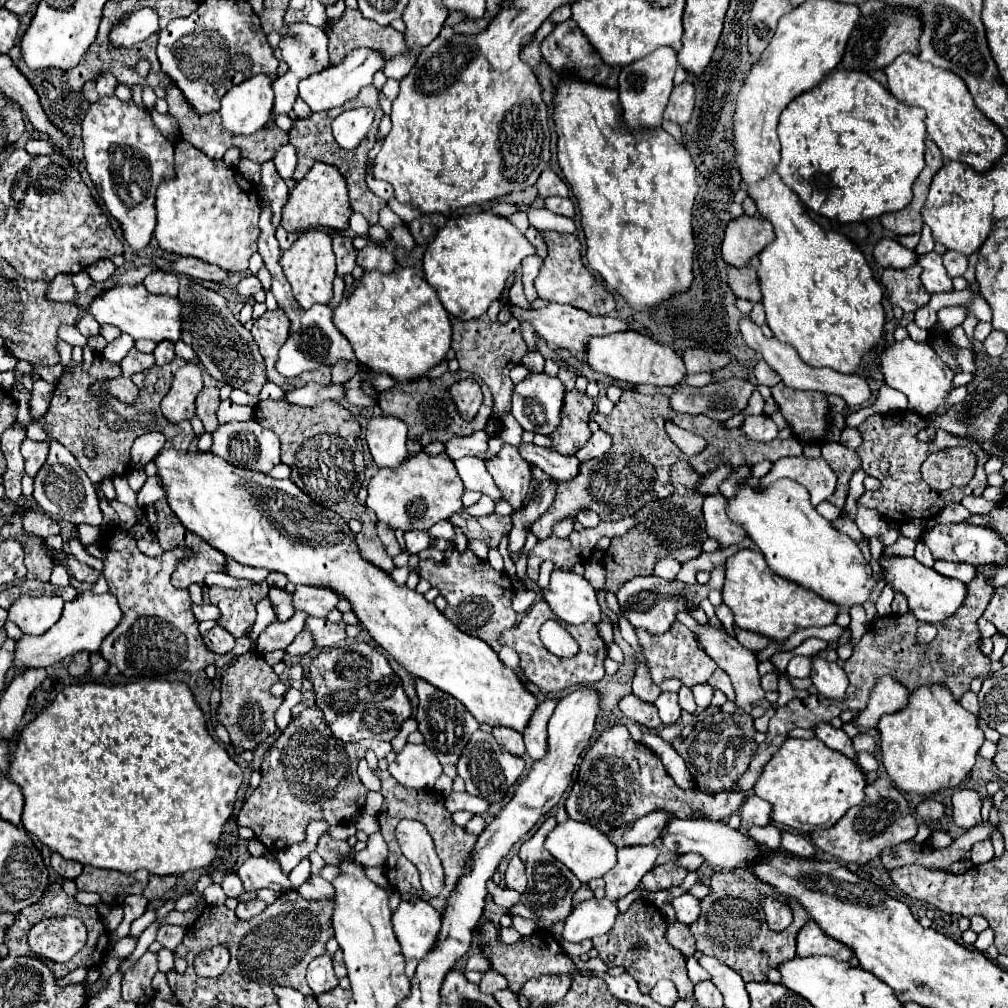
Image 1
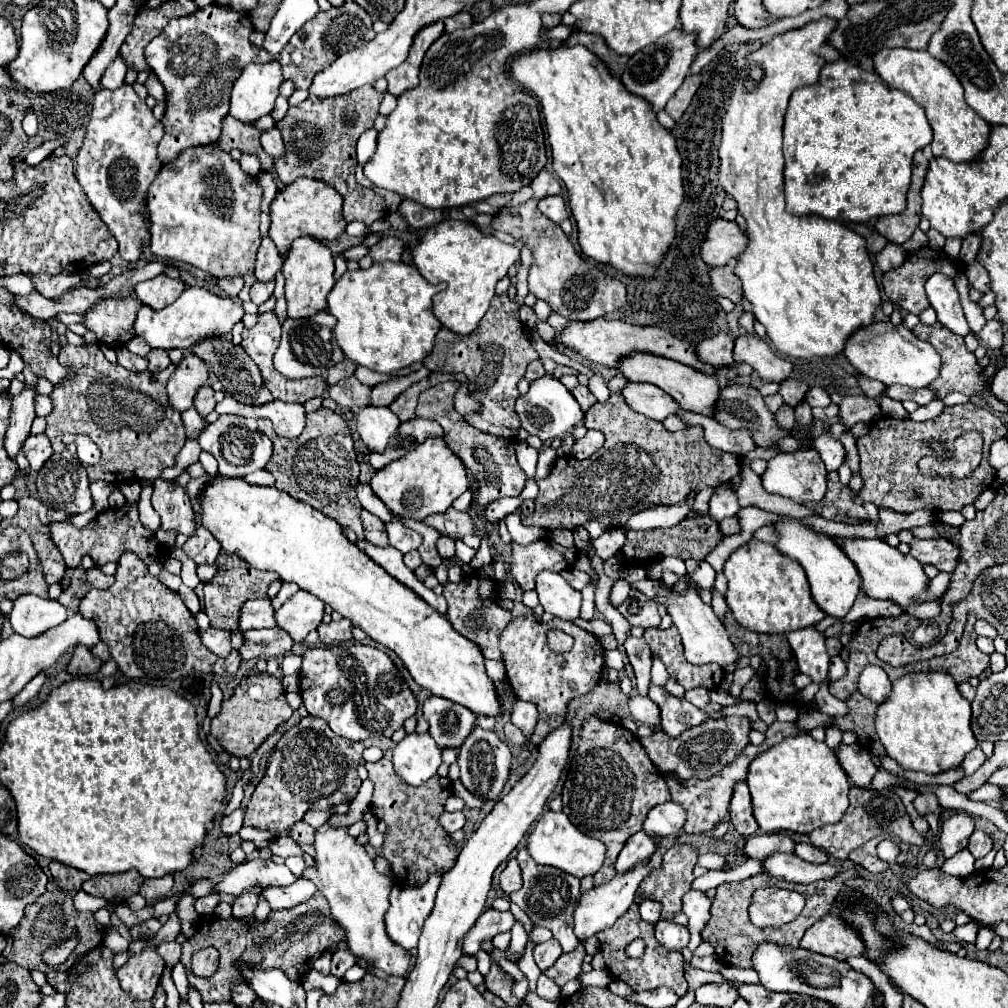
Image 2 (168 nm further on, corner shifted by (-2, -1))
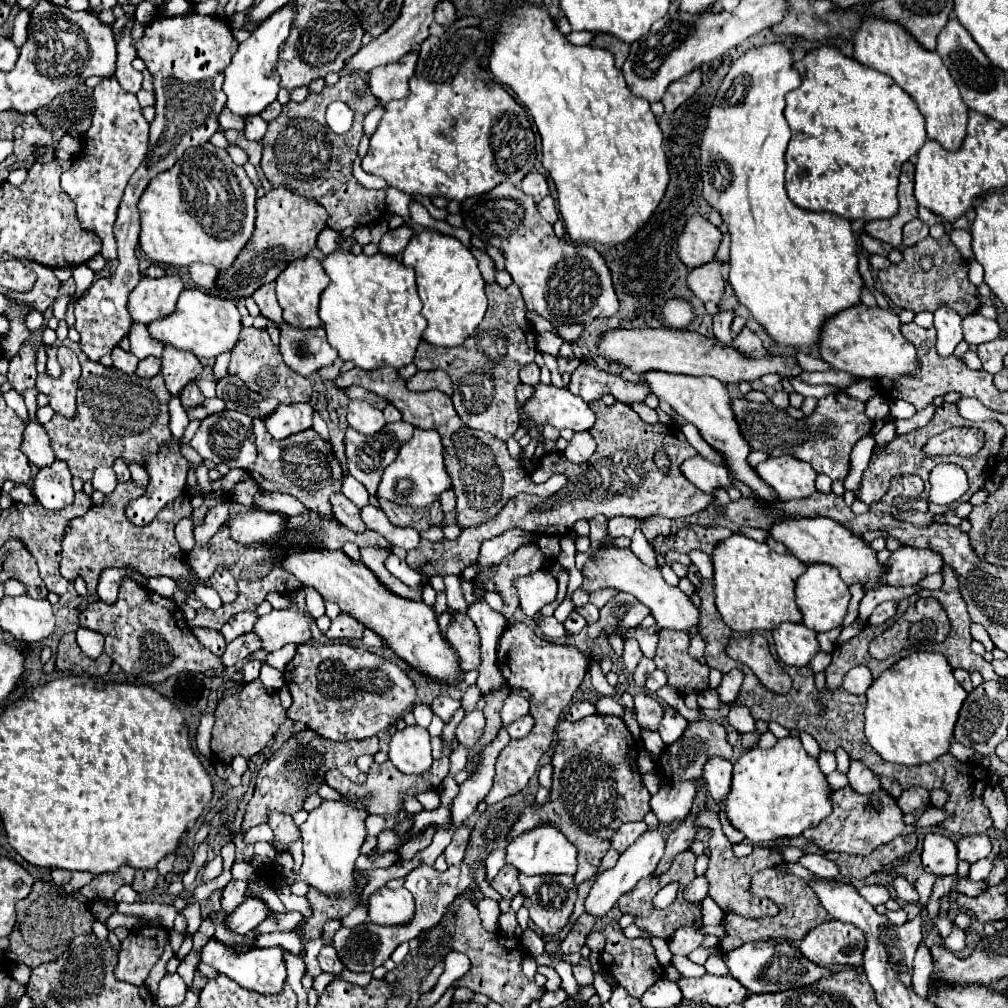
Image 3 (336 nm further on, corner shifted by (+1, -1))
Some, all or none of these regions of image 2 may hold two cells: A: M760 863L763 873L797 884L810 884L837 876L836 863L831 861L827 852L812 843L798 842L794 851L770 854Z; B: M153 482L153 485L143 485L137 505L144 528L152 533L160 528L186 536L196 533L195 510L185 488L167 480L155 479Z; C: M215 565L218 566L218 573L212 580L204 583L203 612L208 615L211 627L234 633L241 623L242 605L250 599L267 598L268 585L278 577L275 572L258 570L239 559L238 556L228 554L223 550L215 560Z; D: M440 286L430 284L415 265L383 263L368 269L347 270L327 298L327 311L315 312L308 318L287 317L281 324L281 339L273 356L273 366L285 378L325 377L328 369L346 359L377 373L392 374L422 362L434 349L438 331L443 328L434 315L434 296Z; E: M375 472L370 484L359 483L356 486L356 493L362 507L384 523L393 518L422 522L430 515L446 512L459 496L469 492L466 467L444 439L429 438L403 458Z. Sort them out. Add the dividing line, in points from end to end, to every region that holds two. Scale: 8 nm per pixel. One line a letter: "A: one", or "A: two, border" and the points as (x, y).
A: two, border (793, 853), (812, 863), (831, 861)
B: two, border (153, 485), (150, 502), (153, 509), (159, 515), (161, 527)
C: one
D: two, border (327, 310), (336, 321), (333, 328), (334, 339), (347, 358)
E: two, border (370, 484), (375, 495), (394, 517)

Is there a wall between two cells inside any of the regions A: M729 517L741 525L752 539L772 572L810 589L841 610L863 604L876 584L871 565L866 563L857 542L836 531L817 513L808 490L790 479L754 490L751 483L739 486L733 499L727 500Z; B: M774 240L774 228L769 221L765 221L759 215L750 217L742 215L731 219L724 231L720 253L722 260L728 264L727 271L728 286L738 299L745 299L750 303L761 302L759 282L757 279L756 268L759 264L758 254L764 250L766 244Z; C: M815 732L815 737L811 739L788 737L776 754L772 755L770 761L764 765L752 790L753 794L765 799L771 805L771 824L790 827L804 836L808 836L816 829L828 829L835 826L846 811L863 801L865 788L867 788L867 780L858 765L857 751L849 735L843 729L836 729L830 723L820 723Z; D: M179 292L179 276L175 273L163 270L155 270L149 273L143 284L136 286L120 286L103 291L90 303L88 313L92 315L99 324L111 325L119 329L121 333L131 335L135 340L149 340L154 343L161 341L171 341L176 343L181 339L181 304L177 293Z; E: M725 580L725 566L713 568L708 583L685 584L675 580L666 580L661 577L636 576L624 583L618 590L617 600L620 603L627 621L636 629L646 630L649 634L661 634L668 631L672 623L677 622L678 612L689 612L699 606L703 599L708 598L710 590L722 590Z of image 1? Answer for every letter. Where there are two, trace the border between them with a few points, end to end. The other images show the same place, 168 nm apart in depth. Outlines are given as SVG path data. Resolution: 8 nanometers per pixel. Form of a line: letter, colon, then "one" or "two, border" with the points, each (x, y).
A: one
B: two, border (756, 258), (754, 257), (743, 266), (729, 266)
C: two, border (815, 737), (836, 750), (857, 764)
D: two, border (143, 283), (143, 286), (152, 294), (164, 293), (176, 296)
E: one

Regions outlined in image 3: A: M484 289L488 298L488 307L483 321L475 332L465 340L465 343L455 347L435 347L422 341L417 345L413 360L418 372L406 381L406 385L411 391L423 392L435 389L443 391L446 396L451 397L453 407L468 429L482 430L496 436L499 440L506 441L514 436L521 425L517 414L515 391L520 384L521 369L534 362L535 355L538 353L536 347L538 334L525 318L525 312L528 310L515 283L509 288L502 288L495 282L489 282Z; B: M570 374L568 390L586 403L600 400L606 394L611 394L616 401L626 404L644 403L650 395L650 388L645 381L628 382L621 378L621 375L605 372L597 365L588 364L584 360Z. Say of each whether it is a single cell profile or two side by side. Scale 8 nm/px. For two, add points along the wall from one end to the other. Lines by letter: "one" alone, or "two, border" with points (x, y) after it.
A: two, border (418, 371), (428, 369), (441, 369), (444, 371), (451, 383), (451, 396)
B: one

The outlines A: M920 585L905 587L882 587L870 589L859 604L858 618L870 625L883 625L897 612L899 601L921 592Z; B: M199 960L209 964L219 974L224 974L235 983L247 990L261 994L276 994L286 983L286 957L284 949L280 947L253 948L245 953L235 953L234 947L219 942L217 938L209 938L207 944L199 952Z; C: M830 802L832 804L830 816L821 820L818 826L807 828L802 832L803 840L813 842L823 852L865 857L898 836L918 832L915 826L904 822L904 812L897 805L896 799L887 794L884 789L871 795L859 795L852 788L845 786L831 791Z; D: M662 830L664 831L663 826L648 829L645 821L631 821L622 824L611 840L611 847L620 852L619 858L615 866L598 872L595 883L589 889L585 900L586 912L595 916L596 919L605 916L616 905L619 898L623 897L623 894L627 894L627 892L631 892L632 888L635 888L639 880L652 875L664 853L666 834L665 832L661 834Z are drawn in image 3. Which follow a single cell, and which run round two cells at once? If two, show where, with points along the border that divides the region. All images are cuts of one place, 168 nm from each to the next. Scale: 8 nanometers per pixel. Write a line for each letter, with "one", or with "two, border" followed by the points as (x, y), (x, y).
A: two, border (898, 602), (896, 600), (881, 602), (871, 612), (869, 620)
B: one
C: one
D: two, border (648, 829), (634, 842), (620, 853)

